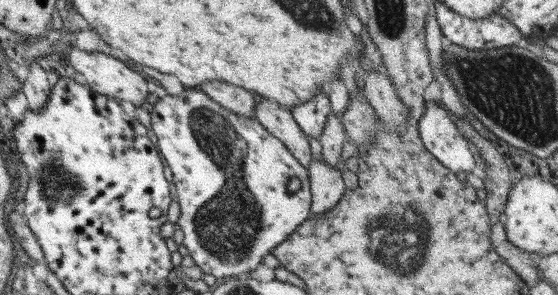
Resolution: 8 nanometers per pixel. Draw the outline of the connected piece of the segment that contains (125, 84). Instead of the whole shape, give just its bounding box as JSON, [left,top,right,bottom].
[66,42,147,107]

